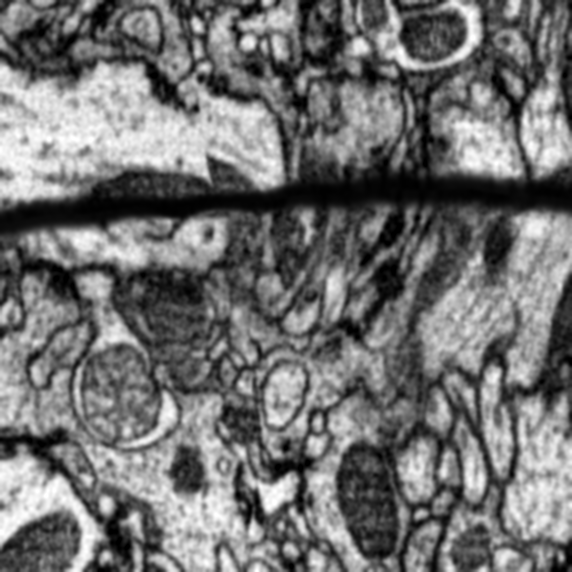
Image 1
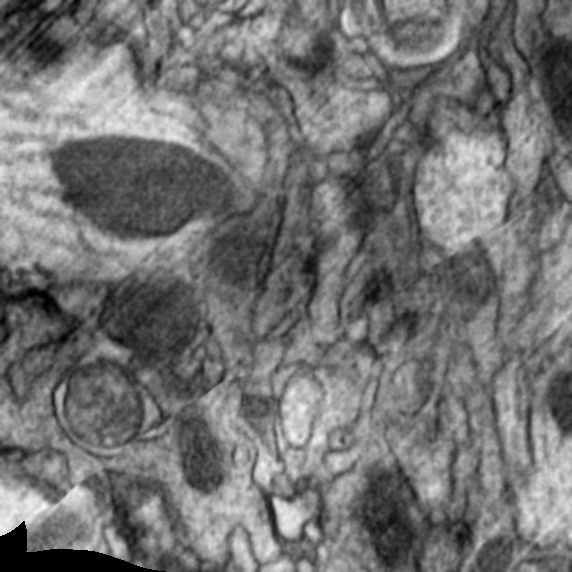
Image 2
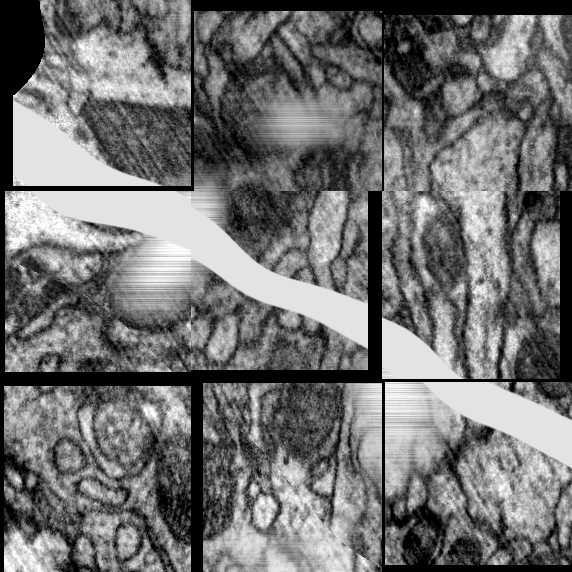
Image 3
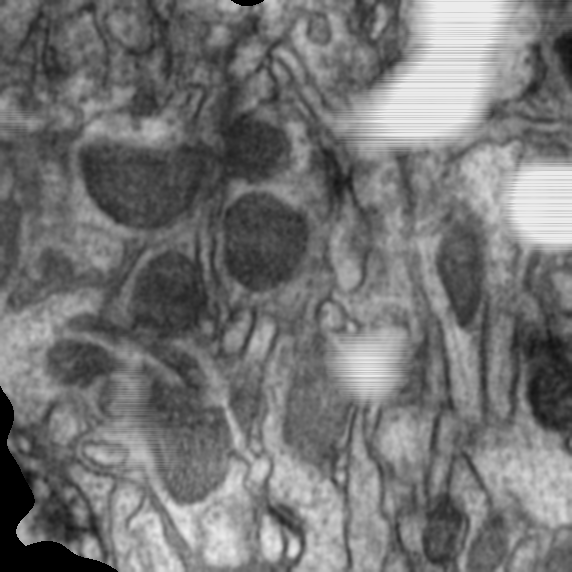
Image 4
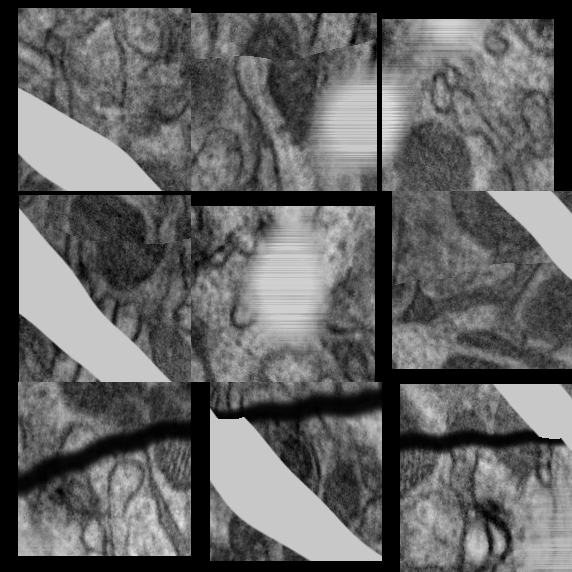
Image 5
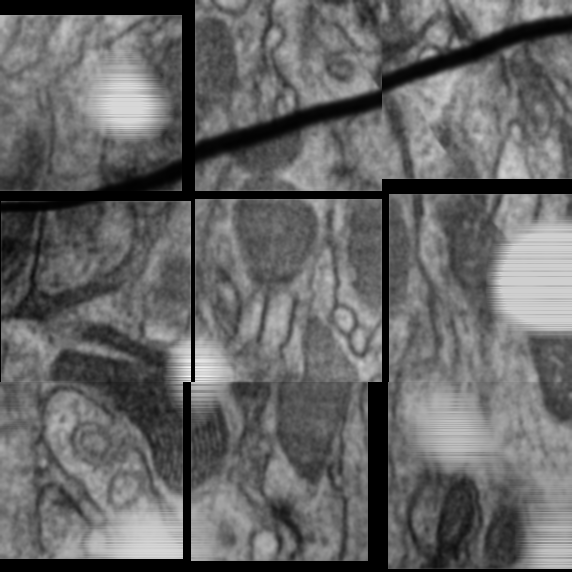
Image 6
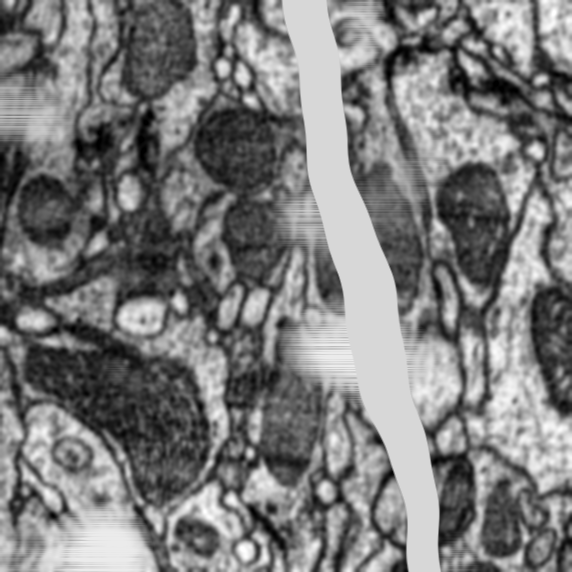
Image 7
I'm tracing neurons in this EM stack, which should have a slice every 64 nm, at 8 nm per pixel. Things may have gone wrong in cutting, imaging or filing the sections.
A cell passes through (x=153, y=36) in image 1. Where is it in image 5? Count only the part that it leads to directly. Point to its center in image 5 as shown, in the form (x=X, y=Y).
(x=145, y=35)

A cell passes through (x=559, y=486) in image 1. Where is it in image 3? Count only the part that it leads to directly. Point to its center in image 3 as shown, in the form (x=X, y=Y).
(x=513, y=484)

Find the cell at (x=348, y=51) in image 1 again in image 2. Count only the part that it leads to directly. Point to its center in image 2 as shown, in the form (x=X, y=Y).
(x=356, y=47)

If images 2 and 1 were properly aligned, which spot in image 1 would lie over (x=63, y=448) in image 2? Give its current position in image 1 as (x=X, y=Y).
(x=80, y=438)

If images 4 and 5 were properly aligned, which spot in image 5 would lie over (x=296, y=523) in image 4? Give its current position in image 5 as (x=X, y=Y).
(x=501, y=518)

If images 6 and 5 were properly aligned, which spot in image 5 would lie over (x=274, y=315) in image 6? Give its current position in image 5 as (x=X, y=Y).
(x=124, y=312)

